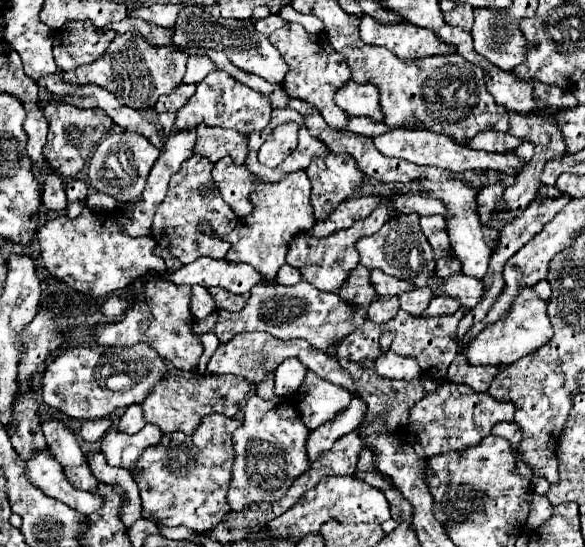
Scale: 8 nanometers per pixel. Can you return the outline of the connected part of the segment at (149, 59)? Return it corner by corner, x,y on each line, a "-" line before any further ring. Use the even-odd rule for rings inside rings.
117,34
109,44
107,54
99,58
99,62
69,70
67,74
63,74
63,80
73,86
97,84
115,94
123,106
149,110
155,106
159,96
171,94
171,90
179,86
187,58
189,56
179,54
179,50
155,50
155,46
147,46
143,38
135,38
135,34

